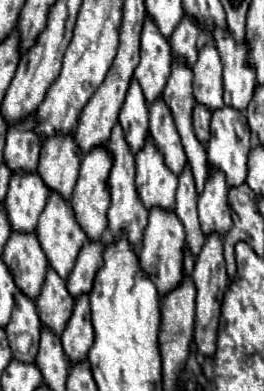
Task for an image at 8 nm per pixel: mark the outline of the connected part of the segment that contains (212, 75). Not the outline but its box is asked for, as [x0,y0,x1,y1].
[193,44,223,112]

